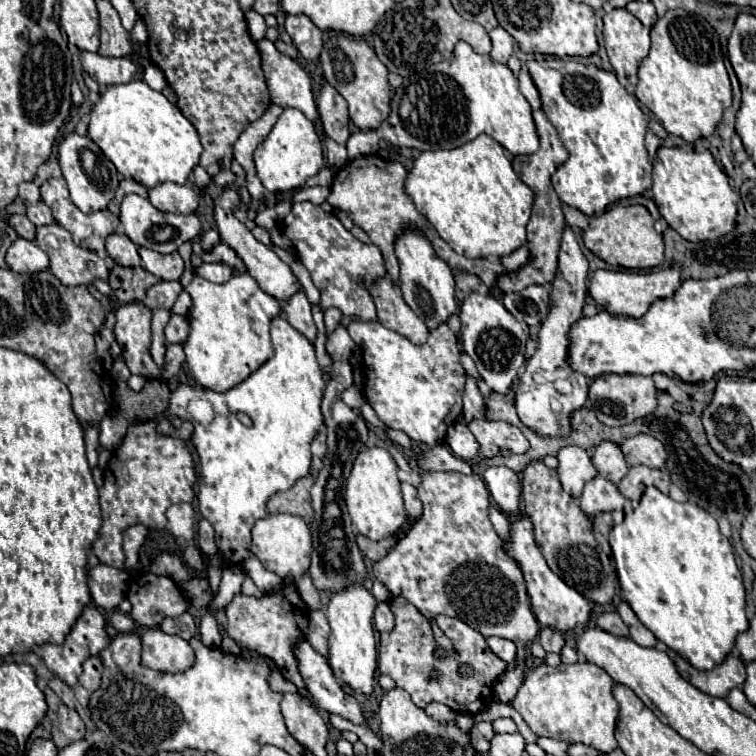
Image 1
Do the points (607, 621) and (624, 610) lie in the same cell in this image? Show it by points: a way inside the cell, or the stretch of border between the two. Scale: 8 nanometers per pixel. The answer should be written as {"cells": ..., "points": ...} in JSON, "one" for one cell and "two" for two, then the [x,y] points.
{"cells":"two","points":[[614,608],[617,610],[617,613],[619,613],[619,615],[623,618],[625,625],[627,625],[627,627],[629,628],[630,637]]}

